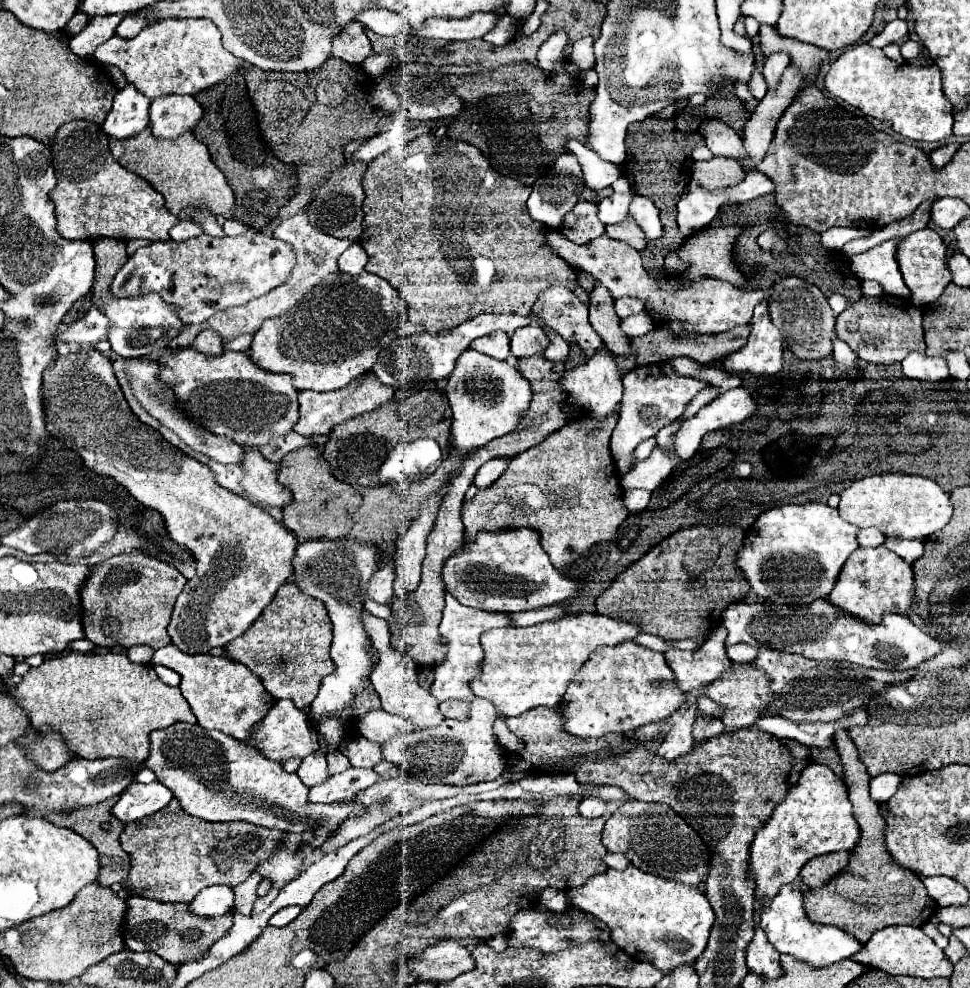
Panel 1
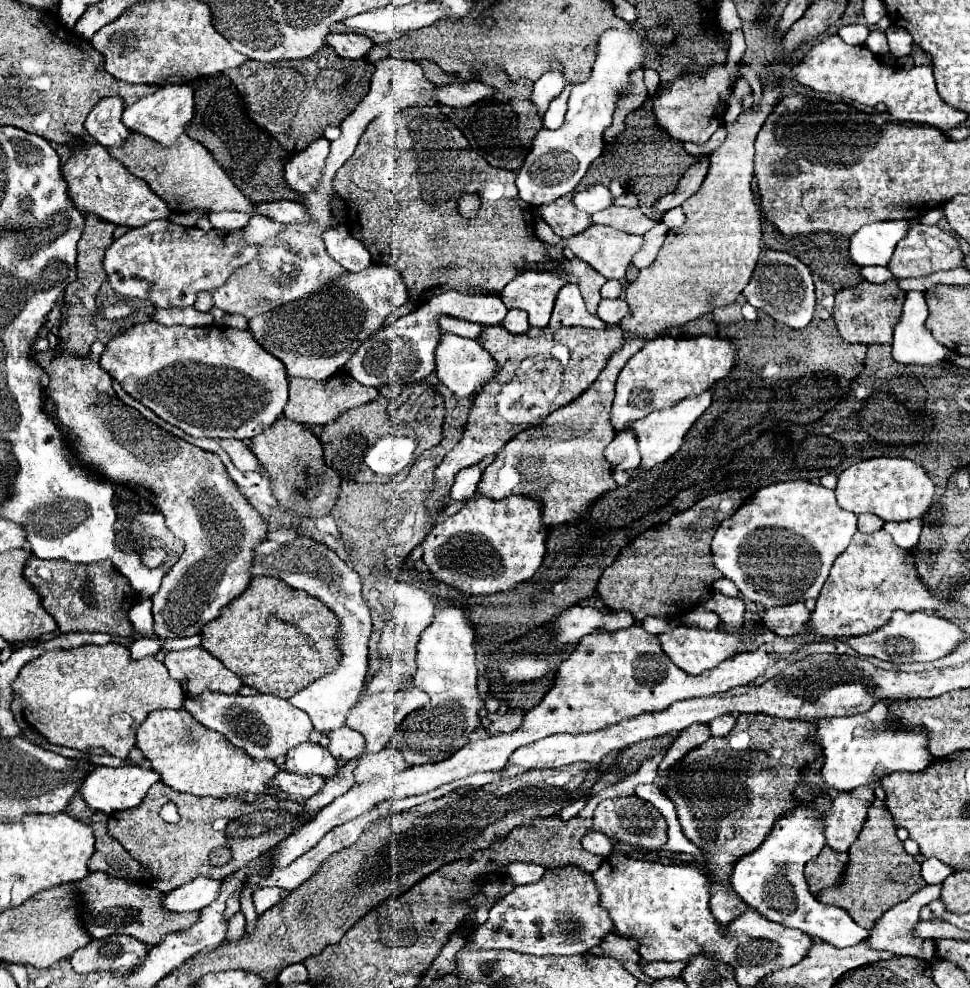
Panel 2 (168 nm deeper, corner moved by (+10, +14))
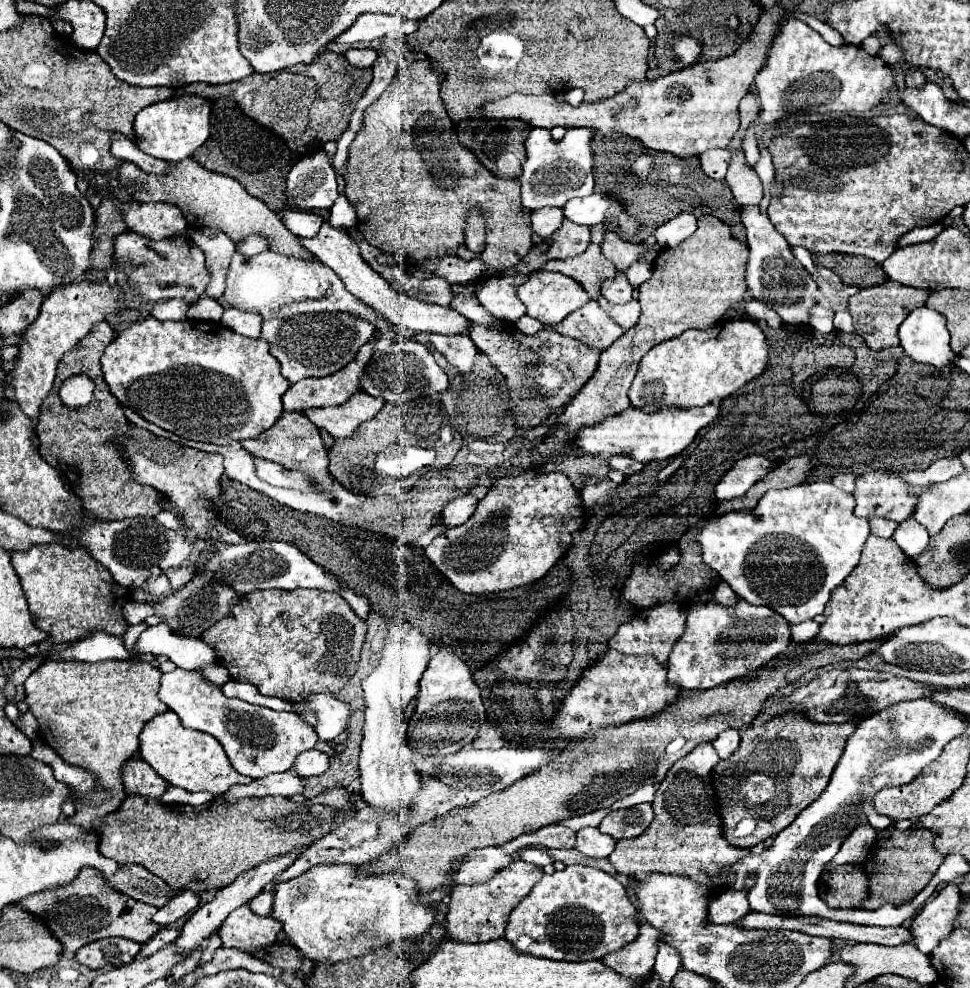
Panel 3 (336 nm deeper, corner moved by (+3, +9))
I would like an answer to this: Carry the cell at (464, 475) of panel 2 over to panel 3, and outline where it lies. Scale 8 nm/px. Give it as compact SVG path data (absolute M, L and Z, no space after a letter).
M463 493L463 495L459 495L457 499L453 499L449 505L445 505L439 523L441 523L445 529L457 527L457 525L465 523L465 521L473 515L475 505L477 505L477 497L471 495L471 493Z

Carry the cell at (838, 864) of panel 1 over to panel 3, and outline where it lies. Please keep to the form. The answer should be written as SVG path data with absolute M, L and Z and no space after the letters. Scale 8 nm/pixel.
M841 865L833 873L823 873L819 879L819 895L831 909L857 909L869 895L867 875L853 865Z

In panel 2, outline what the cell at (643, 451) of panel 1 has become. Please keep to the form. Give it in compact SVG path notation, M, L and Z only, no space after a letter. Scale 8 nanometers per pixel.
M630 430L616 432L616 438L606 448L606 460L616 470L634 470L640 464L638 438Z

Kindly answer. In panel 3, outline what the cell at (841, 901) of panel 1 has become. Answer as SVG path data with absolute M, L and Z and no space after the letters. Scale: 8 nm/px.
M889 827L889 829L891 829L889 841L885 841L885 845L881 843L881 847L875 853L875 857L881 857L881 865L871 865L871 863L867 865L869 897L861 905L865 909L877 909L885 903L903 905L913 901L915 895L931 881L931 877L935 875L935 871L945 859L945 855L935 851L933 841L937 835L929 833L929 829L925 827L907 829L907 831L899 831L895 827Z

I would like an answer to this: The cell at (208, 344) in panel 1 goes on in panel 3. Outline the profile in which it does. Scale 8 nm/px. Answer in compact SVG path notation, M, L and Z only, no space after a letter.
M211 227L193 231L193 243L205 253L205 265L211 275L205 295L211 299L219 299L225 291L225 279L231 257L235 253L235 243L225 233Z

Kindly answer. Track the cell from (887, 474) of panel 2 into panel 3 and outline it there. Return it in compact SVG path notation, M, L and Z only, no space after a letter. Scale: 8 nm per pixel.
M871 471L865 473L857 479L857 489L855 489L855 515L857 517L865 517L865 519L873 519L873 517L883 517L883 519L891 519L891 521L905 521L913 515L915 511L915 503L917 499L907 491L907 483L887 471Z

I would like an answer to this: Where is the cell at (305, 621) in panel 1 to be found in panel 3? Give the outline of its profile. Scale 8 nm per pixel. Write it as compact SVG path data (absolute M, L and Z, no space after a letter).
M271 589L255 591L241 597L231 615L209 627L203 633L203 639L215 647L217 661L227 667L231 679L255 685L261 695L295 703L313 693L339 693L345 687L345 683L357 671L357 663L365 643L365 631L365 623L337 593L325 593L321 589Z

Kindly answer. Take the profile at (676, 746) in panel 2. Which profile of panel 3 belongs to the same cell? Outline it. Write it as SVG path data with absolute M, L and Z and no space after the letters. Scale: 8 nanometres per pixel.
M711 743L697 745L687 757L679 759L659 785L653 801L655 819L649 829L637 839L619 839L609 861L627 877L645 881L649 873L681 875L697 883L703 883L711 893L719 895L727 891L727 885L719 877L725 867L741 861L749 849L737 849L729 845L723 835L723 821L719 809L713 809L715 793L711 789L711 773L719 763L717 751Z

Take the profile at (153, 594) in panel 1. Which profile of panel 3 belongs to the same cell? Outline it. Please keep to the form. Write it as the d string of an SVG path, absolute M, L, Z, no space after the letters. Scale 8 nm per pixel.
M33 545L33 549L11 553L11 565L21 581L29 611L39 629L49 635L53 645L77 641L89 631L123 635L127 623L121 607L131 601L131 591L119 587L111 573L93 561L85 549L65 549L65 545Z

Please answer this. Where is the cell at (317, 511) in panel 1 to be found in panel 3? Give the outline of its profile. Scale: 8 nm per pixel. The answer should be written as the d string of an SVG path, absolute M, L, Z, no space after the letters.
M283 413L283 417L279 417L277 423L269 427L265 433L261 433L261 437L245 439L241 441L241 447L249 451L253 457L261 457L261 459L279 463L285 469L305 471L313 479L313 483L319 485L321 491L331 489L331 475L327 471L327 465L329 465L327 449L319 437L317 427L303 413Z

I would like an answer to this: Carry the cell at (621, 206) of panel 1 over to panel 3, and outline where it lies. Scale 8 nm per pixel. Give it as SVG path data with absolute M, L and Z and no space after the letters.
M593 193L585 199L571 199L563 205L563 215L565 219L579 223L579 225L587 225L593 227L597 223L605 221L605 211L607 211L609 203L605 195Z

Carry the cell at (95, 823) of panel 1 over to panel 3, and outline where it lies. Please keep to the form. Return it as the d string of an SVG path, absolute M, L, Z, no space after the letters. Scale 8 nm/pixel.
M133 863L119 867L117 873L107 879L107 883L113 889L121 891L123 895L149 903L149 905L155 905L157 909L165 907L171 897L181 893L179 889L169 887L167 883L163 883L163 879L149 873L145 867L133 865Z

